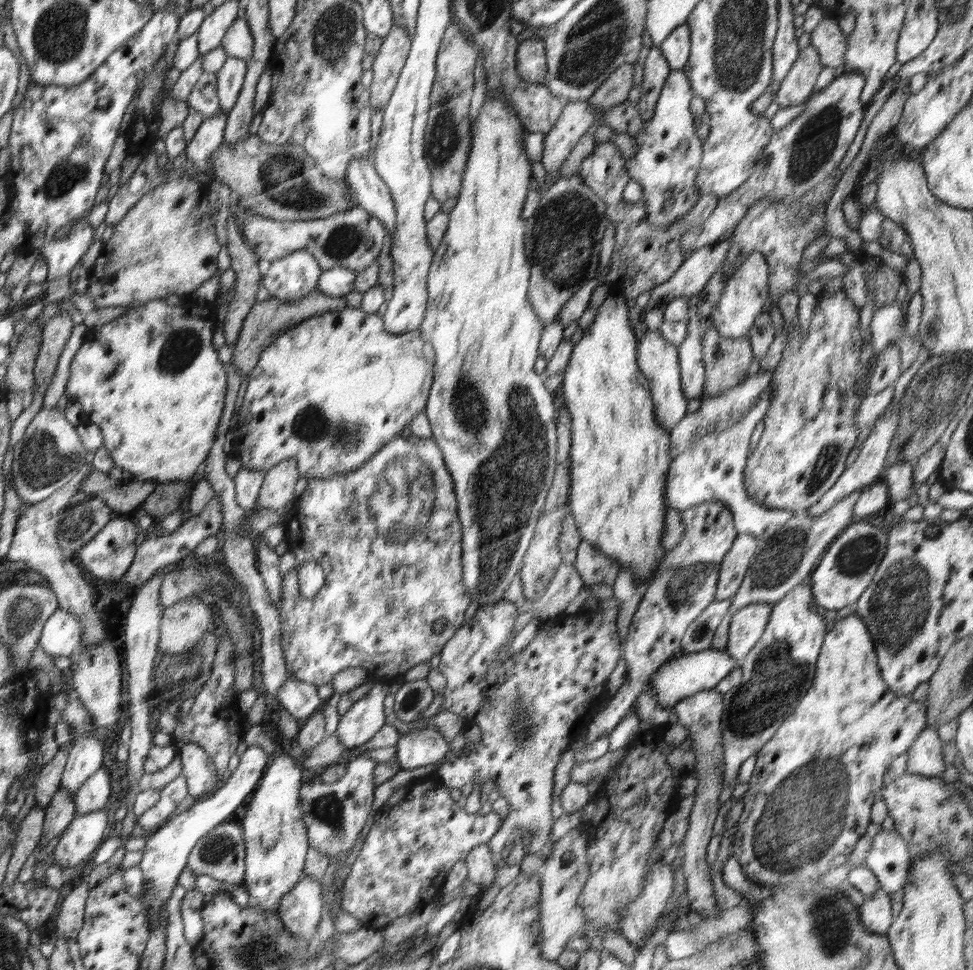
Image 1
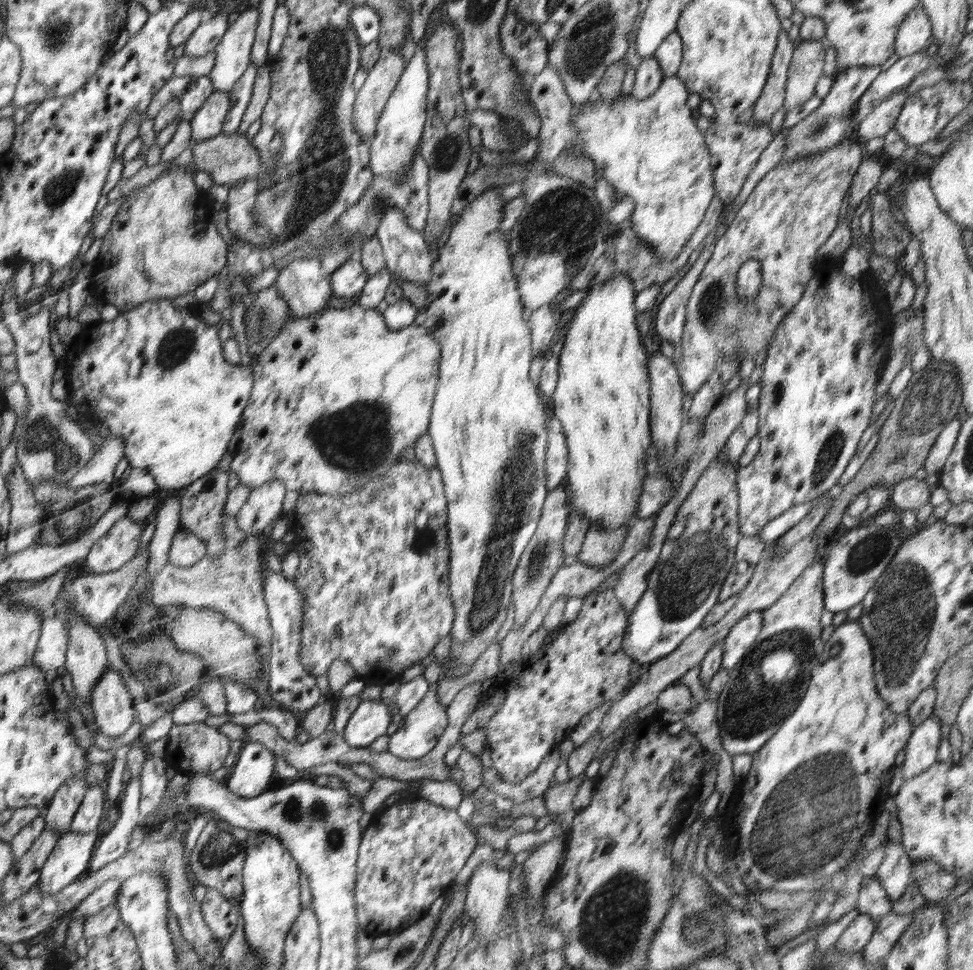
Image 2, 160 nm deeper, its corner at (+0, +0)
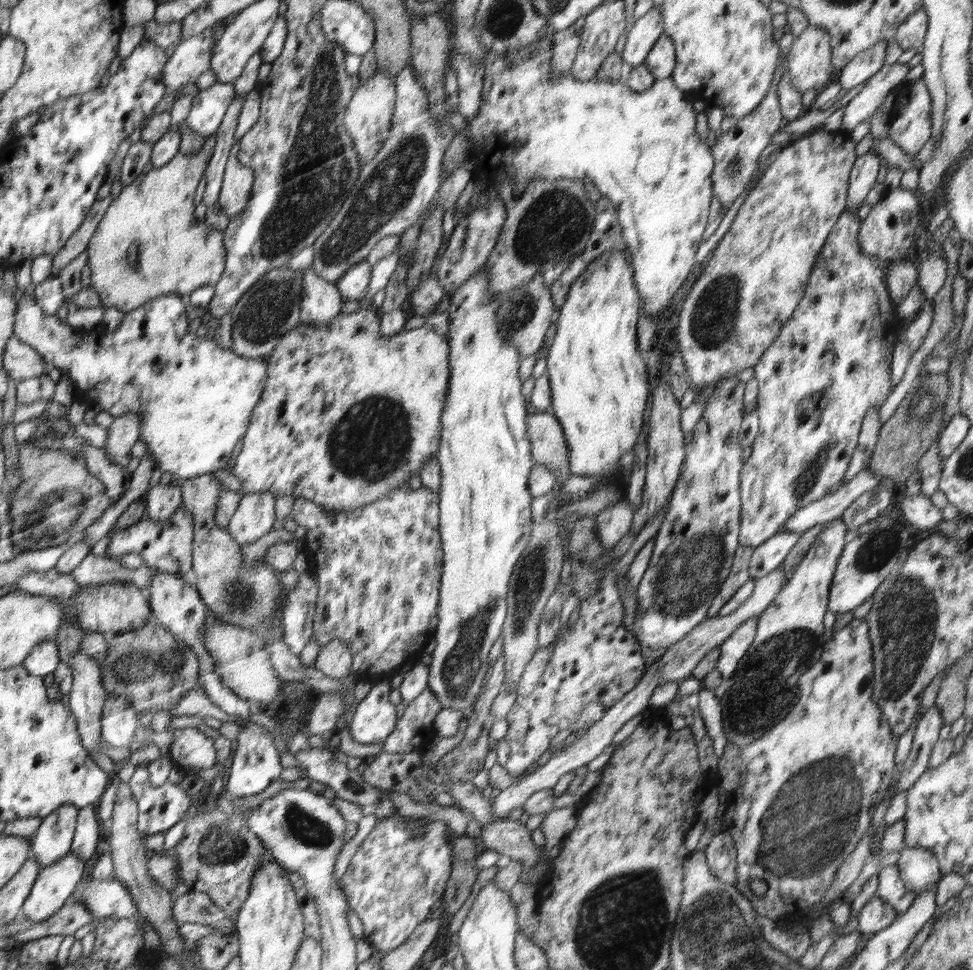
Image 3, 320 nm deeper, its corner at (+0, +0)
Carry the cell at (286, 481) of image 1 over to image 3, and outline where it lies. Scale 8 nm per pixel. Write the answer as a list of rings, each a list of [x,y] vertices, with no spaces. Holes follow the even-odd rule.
[[[267,490],[243,495],[226,526],[240,546],[274,531],[276,500],[274,494]]]

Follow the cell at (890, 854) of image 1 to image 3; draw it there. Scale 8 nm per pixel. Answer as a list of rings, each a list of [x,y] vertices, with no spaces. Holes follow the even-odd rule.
[[[897,863],[888,865],[878,872],[878,880],[875,896],[891,904],[897,913],[906,912],[914,901],[915,895],[906,888],[904,881],[900,878]]]

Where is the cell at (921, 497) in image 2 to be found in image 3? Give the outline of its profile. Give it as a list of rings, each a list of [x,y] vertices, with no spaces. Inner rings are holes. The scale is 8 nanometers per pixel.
[[[921,492],[910,499],[904,497],[902,500],[902,510],[905,514],[905,520],[913,531],[928,530],[928,532],[937,532],[937,524],[943,521],[942,509],[936,508],[932,501]]]

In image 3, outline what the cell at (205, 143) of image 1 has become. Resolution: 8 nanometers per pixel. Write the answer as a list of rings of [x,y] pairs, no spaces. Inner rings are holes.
[[[216,83],[193,97],[185,124],[194,132],[209,137],[217,132],[222,119],[235,98],[233,83]]]

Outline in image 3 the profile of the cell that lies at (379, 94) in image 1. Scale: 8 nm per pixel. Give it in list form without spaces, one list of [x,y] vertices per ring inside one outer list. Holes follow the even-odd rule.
[[[379,72],[354,92],[344,115],[346,132],[352,137],[354,150],[362,165],[370,162],[389,137],[391,118],[395,109],[395,79]]]

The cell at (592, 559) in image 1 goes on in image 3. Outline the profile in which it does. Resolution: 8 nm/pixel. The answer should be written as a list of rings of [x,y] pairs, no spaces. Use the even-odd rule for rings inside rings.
[[[625,498],[616,505],[604,509],[596,519],[596,535],[607,548],[612,548],[628,530],[635,511],[627,504]]]

